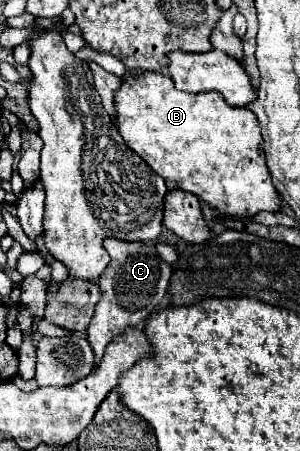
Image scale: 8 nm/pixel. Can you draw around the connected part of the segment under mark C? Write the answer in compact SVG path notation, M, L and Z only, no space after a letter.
M105 240L105 250L111 256L111 262L103 276L99 278L99 288L103 292L101 302L97 304L95 316L87 328L89 344L95 350L95 366L105 354L107 344L123 334L127 326L143 324L151 312L163 302L171 278L171 264L167 264L155 250L155 244L145 242L121 242Z

